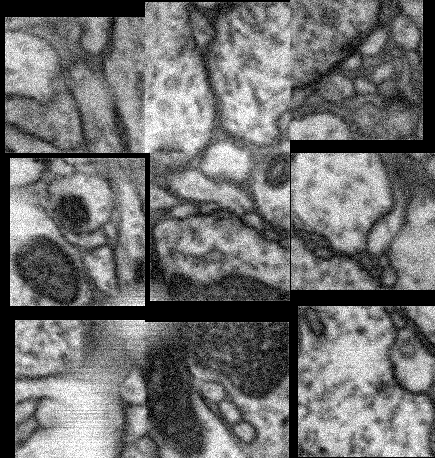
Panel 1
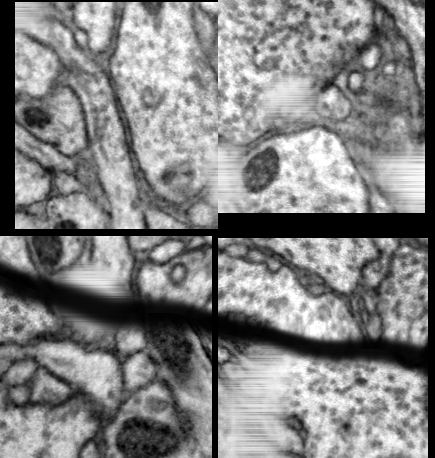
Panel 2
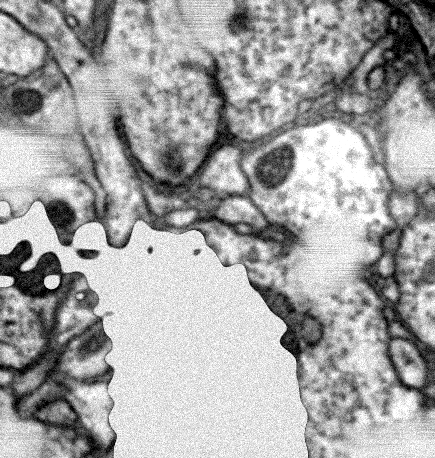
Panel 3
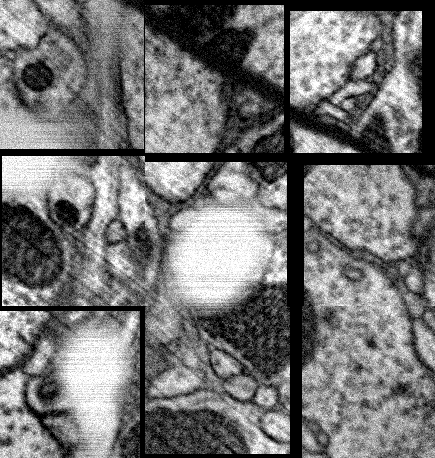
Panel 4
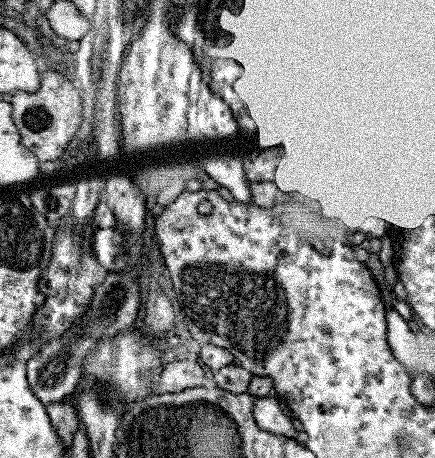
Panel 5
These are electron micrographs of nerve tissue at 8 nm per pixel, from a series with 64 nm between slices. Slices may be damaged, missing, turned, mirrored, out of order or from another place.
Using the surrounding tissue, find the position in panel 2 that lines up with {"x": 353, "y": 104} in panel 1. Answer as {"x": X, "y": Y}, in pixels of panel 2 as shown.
{"x": 348, "y": 124}

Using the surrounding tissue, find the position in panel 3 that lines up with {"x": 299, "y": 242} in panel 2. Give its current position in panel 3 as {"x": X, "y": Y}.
{"x": 311, "y": 220}

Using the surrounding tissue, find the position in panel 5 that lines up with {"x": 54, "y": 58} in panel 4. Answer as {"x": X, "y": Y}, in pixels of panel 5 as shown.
{"x": 52, "y": 104}

